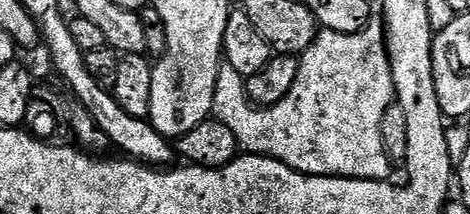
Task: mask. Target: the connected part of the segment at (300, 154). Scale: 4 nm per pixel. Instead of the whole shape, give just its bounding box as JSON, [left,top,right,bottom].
[212,21,395,181]

